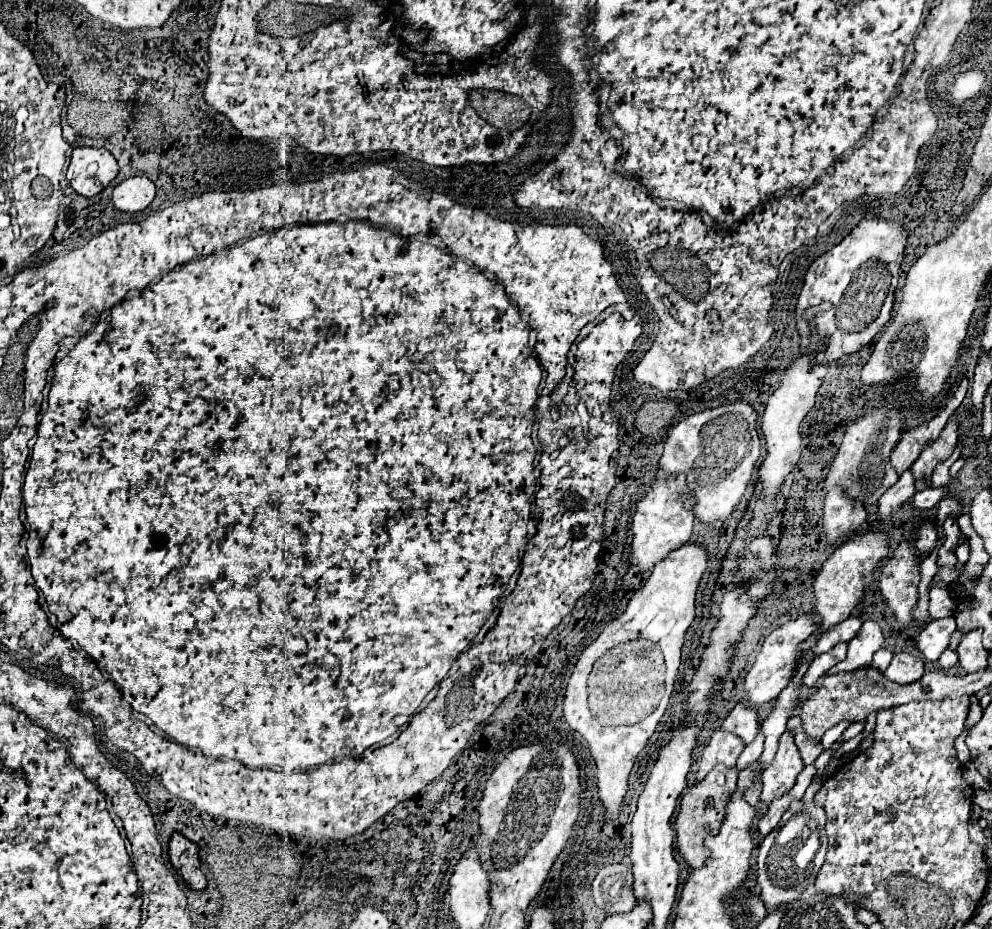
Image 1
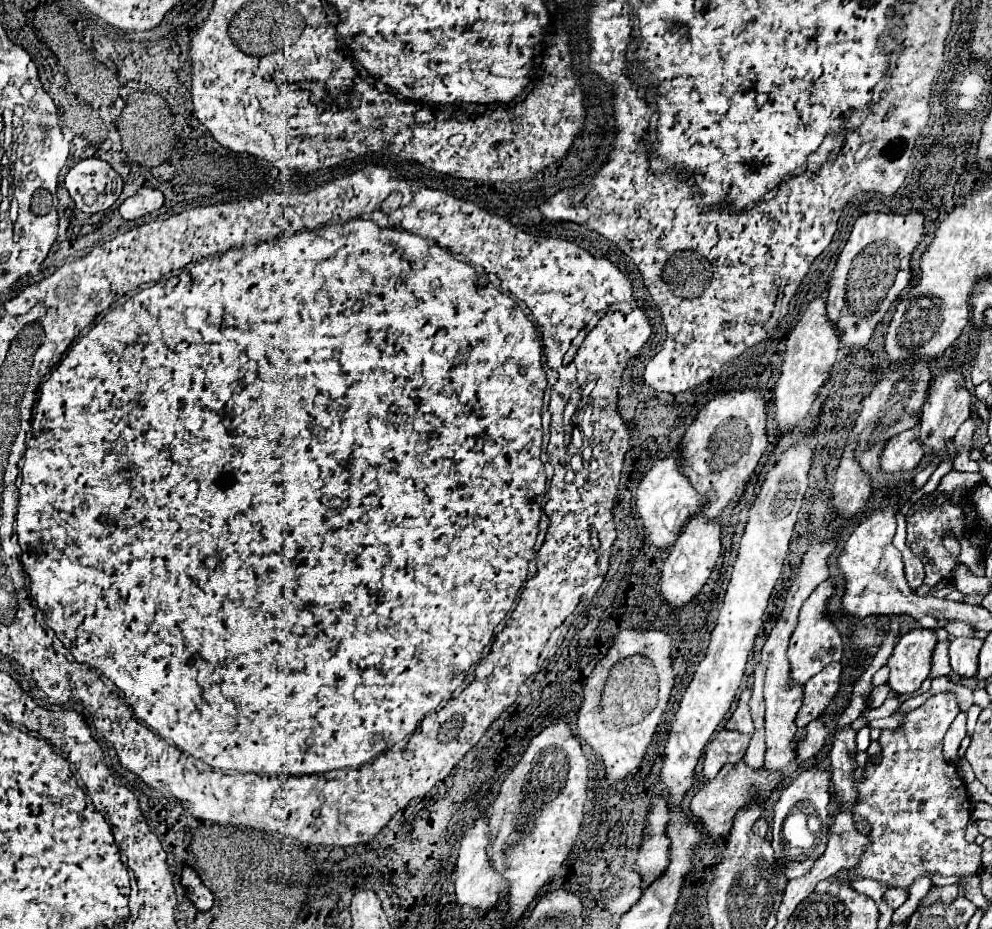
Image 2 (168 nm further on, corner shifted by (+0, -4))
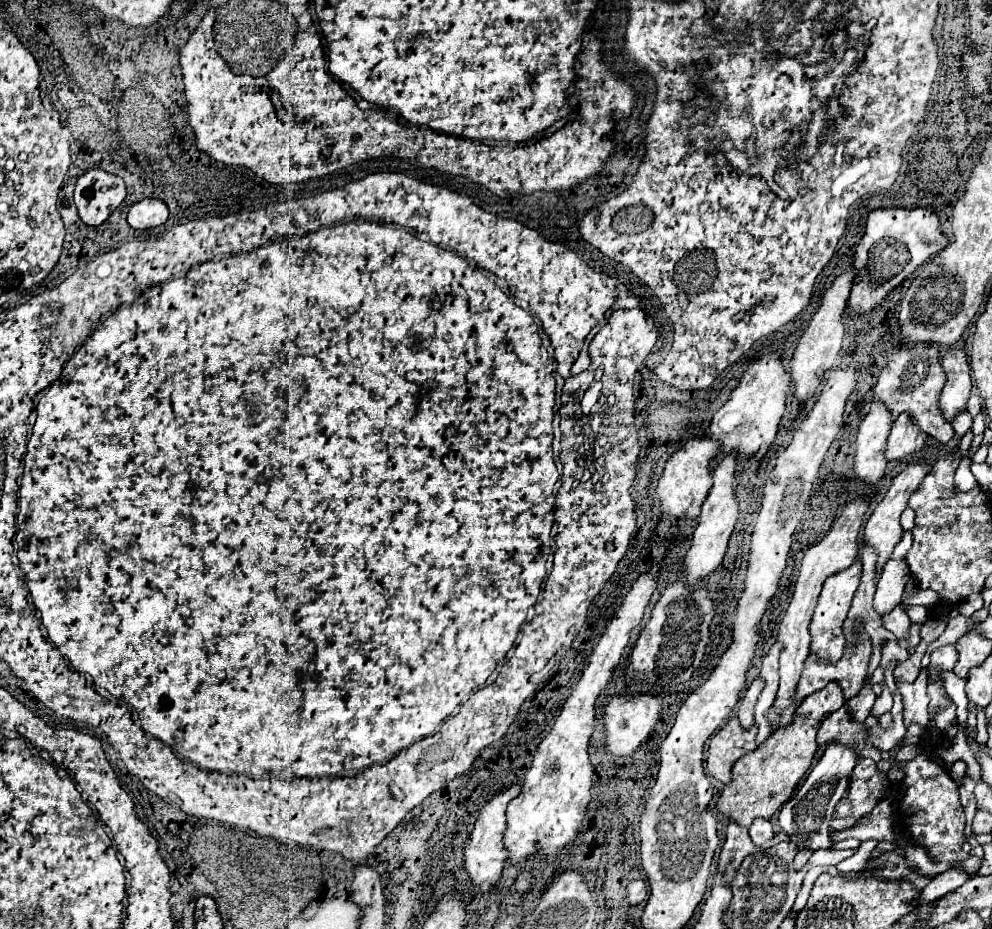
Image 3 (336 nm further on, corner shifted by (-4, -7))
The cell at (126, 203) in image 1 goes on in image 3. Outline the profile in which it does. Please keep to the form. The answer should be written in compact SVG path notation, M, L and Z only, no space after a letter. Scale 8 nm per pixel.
M143 199L135 203L127 215L127 221L133 229L153 229L167 221L169 209L159 199Z

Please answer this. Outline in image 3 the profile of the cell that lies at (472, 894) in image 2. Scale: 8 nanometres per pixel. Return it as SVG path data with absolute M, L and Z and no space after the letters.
M515 783L509 789L505 789L499 795L495 795L491 801L487 801L485 807L479 811L479 817L475 821L475 829L473 829L471 839L469 839L469 845L465 849L465 869L467 869L471 881L477 887L481 883L495 885L499 881L499 877L501 877L501 869L503 869L503 863L507 859L507 849L503 847L503 831L507 829L505 809L507 809L509 801L519 795L519 791L521 791L521 785Z

